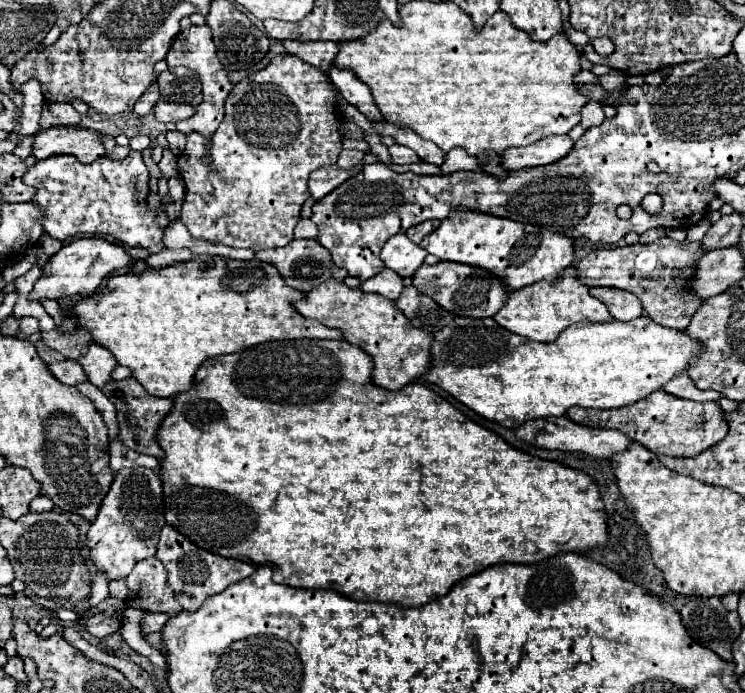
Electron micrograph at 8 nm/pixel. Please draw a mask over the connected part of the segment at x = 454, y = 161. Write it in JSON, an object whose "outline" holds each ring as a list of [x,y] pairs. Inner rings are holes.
{"outline":[[[453,148],[453,150],[449,150],[449,154],[441,166],[441,172],[451,174],[457,170],[477,170],[477,168],[479,168],[479,162],[475,156],[469,156],[463,148]]]}

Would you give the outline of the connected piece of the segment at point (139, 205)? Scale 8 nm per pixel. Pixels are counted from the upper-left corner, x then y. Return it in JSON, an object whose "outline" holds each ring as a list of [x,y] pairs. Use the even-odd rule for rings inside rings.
{"outline":[[[129,152],[129,156],[119,162],[101,158],[95,164],[81,164],[73,156],[51,156],[47,160],[37,162],[23,176],[23,182],[37,190],[37,194],[31,202],[41,208],[43,230],[49,236],[63,242],[77,234],[109,234],[125,246],[143,248],[143,250],[149,250],[149,254],[157,254],[157,252],[165,250],[165,244],[163,244],[163,230],[157,224],[159,212],[153,212],[147,208],[147,196],[151,192],[149,180],[151,180],[151,176],[147,172],[141,152]]]}

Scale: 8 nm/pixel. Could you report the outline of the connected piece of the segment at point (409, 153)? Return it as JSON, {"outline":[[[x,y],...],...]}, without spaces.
{"outline":[[[393,144],[389,148],[389,156],[391,156],[393,164],[401,164],[401,166],[403,164],[411,164],[411,162],[419,162],[419,156],[411,148],[401,146],[401,144]]]}

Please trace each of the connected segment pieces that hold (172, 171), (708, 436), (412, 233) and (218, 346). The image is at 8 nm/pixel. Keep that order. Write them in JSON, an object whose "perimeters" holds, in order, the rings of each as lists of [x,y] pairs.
{"perimeters":[[[[171,150],[163,151],[163,156],[158,166],[164,176],[170,178],[178,174],[177,157]]],[[[663,390],[653,392],[653,396],[647,396],[637,404],[629,404],[629,408],[593,410],[593,408],[573,406],[567,410],[567,416],[581,426],[615,428],[623,432],[627,438],[643,444],[647,450],[663,456],[697,456],[713,442],[727,436],[727,422],[723,420],[723,410],[715,402],[699,404],[693,400],[671,396]]],[[[429,220],[429,222],[421,222],[421,224],[417,224],[417,226],[413,226],[413,228],[409,228],[407,230],[407,236],[409,236],[409,240],[411,242],[415,242],[415,244],[419,244],[429,232],[433,232],[437,226],[439,226],[441,222],[439,220]]],[[[197,254],[193,256],[191,260],[187,262],[175,262],[173,266],[165,266],[165,268],[157,268],[157,270],[143,270],[139,274],[121,274],[121,276],[111,276],[107,286],[77,302],[73,306],[73,316],[77,318],[77,324],[81,328],[87,328],[89,334],[91,334],[91,340],[103,348],[107,348],[117,364],[121,366],[127,366],[133,374],[135,380],[141,382],[141,386],[151,394],[151,396],[159,396],[159,398],[169,398],[177,392],[185,392],[191,388],[193,384],[193,372],[197,372],[199,364],[207,358],[213,358],[213,356],[221,356],[221,354],[231,354],[231,352],[241,352],[241,348],[249,348],[249,346],[255,346],[255,344],[261,344],[261,342],[269,342],[269,340],[293,340],[293,338],[325,338],[325,340],[339,340],[341,338],[341,332],[339,330],[333,330],[333,328],[327,328],[323,326],[321,322],[317,320],[309,320],[309,318],[303,318],[299,316],[299,312],[293,308],[293,302],[305,298],[305,294],[301,294],[299,290],[293,290],[285,284],[285,280],[281,280],[281,274],[277,272],[275,266],[269,266],[261,260],[231,260],[231,258],[223,258],[223,256],[211,256],[211,254]]]]}

